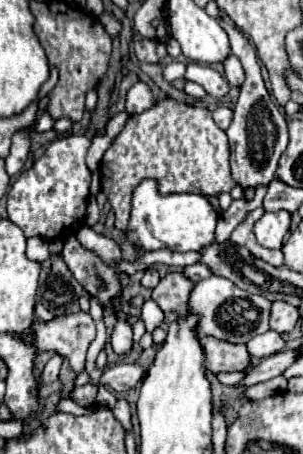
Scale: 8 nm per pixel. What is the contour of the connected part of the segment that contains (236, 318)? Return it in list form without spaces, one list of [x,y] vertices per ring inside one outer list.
[[[210,275],[208,279],[198,281],[188,297],[188,313],[198,315],[198,335],[212,335],[228,343],[248,343],[254,335],[268,331],[270,319],[270,301],[262,295],[252,295],[238,289],[224,277]]]

